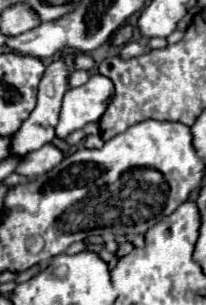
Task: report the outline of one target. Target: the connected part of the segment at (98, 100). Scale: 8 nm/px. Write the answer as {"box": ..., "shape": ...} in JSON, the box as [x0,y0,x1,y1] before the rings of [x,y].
{"box":[57,73,113,139],"shape":[[[101,73],[91,75],[91,79],[75,89],[69,89],[63,99],[57,137],[65,139],[71,131],[83,129],[91,121],[99,121],[113,97],[113,83]]]}

